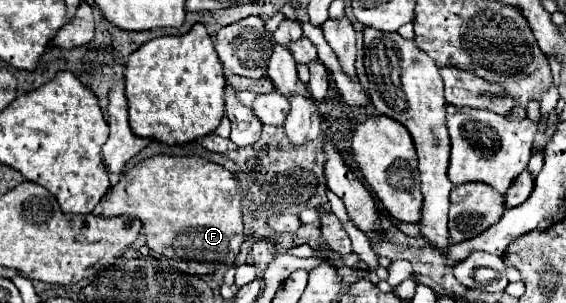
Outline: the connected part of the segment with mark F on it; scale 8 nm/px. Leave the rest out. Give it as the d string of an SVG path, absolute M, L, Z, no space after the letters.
M158 154L148 160L142 160L134 168L126 170L116 186L112 186L108 200L102 202L104 216L132 214L144 224L146 246L150 250L164 254L174 260L204 260L204 262L222 262L234 266L234 260L242 244L242 214L240 214L240 194L232 174L206 158L200 156L170 156Z

